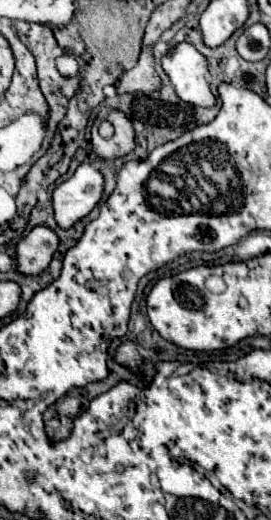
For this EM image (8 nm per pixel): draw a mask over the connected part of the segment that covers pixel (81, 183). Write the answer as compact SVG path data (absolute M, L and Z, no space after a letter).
M80 164L72 178L58 184L52 192L54 220L62 230L72 228L88 216L104 190L104 178L92 164Z

